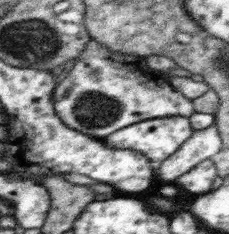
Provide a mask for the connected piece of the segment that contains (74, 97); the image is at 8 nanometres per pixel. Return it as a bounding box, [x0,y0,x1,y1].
[53,40,194,139]

